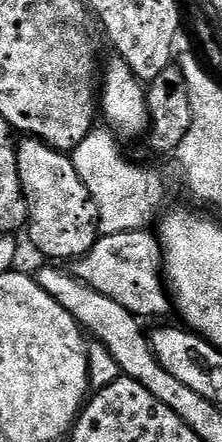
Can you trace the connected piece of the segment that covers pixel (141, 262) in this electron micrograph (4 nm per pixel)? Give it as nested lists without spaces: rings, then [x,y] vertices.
[[[140,230],[100,235],[93,247],[74,261],[73,274],[97,290],[97,294],[105,294],[105,298],[113,298],[113,302],[125,306],[125,310],[133,315],[146,318],[163,316],[173,308],[173,301],[165,287],[162,266],[163,253],[159,247],[158,235],[151,230]]]

